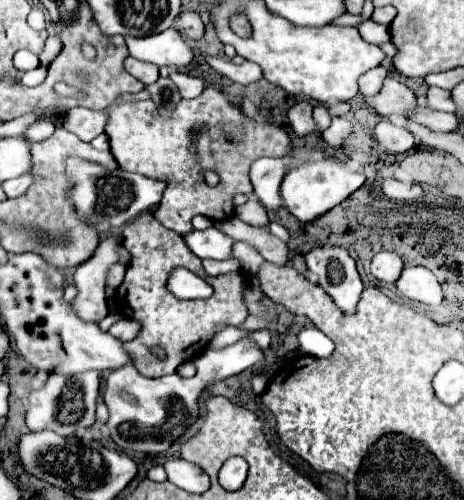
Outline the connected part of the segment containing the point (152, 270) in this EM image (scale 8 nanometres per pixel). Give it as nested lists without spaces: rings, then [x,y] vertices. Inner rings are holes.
[[[145,211],[141,213],[139,217],[135,217],[131,223],[125,225],[123,229],[123,239],[125,239],[125,249],[129,249],[131,253],[131,263],[127,267],[127,273],[125,273],[125,279],[121,283],[121,287],[117,289],[117,295],[115,297],[115,307],[121,307],[127,305],[131,309],[129,317],[131,319],[137,319],[141,323],[141,333],[137,339],[129,341],[129,343],[123,343],[123,349],[127,351],[127,355],[131,357],[133,365],[145,375],[145,377],[163,377],[163,375],[171,375],[175,373],[175,369],[185,363],[185,361],[191,361],[195,359],[205,343],[209,343],[209,333],[213,333],[215,325],[219,323],[227,323],[227,325],[241,325],[245,319],[247,319],[247,307],[245,307],[245,301],[243,301],[243,287],[247,283],[247,277],[243,273],[227,273],[227,275],[219,275],[219,277],[209,277],[201,265],[201,259],[197,255],[193,255],[193,251],[189,251],[187,243],[183,241],[181,235],[165,229],[157,219],[155,219],[155,213],[153,211]],[[175,267],[187,267],[191,269],[193,273],[197,273],[199,277],[203,277],[207,283],[211,283],[211,287],[215,289],[215,293],[211,295],[211,299],[205,299],[205,301],[179,301],[175,299],[165,283],[167,283],[167,277],[169,277],[169,271],[175,269]],[[155,345],[163,345],[167,349],[167,359],[161,361],[157,359],[153,353],[151,353],[151,347]]]

